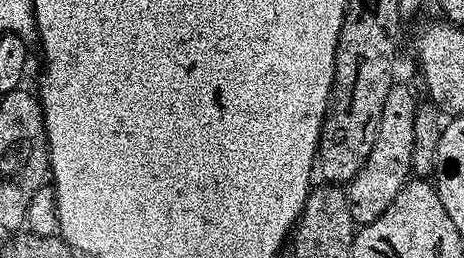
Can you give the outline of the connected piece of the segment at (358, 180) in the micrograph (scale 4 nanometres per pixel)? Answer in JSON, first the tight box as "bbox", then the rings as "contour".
{"bbox":[347,83,419,226],"contour":[[[395,83],[387,91],[387,99],[383,99],[383,115],[379,119],[379,131],[375,139],[375,147],[371,147],[371,155],[367,155],[367,163],[348,182],[347,192],[351,219],[354,226],[370,225],[399,195],[406,181],[411,177],[411,147],[415,143],[415,115],[419,101],[405,83]]]}

